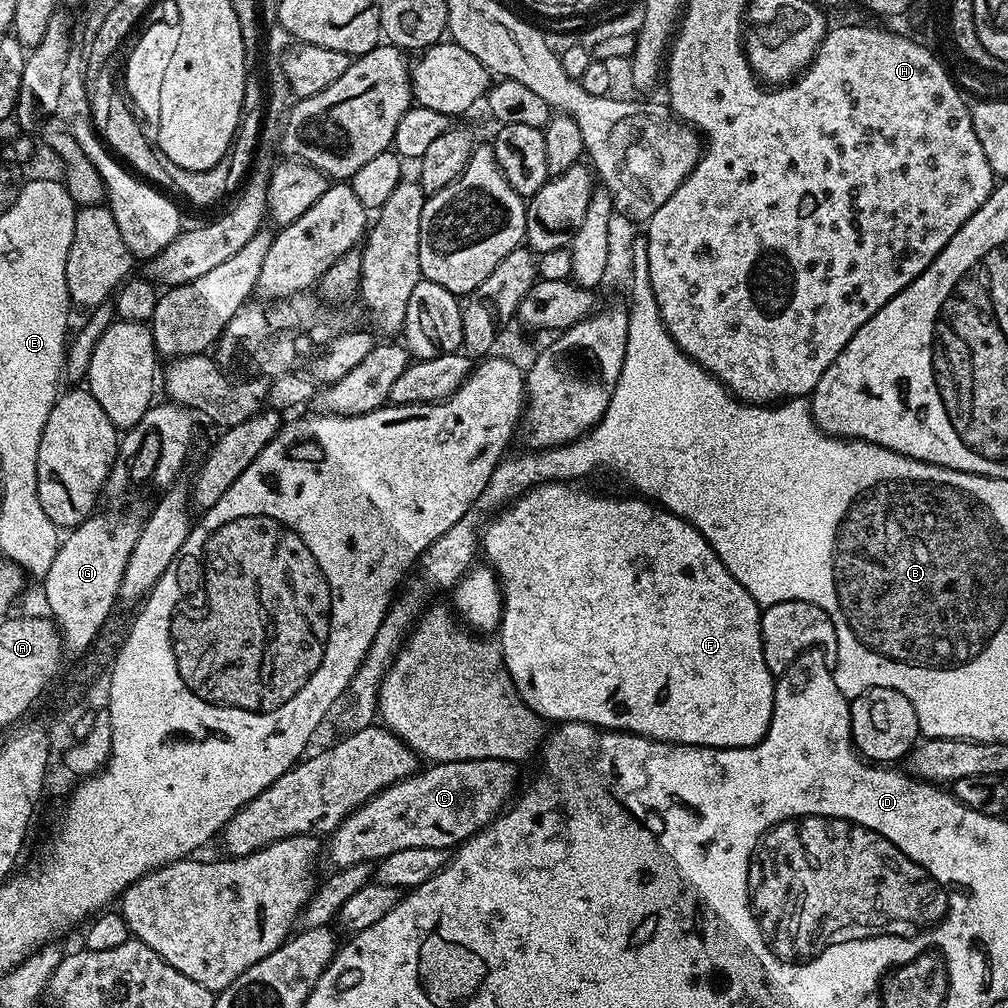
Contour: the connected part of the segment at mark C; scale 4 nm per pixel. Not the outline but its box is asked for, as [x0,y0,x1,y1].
[328,758,520,870]

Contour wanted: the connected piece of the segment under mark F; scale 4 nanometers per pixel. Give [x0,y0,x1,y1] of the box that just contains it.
[482,478,777,748]

